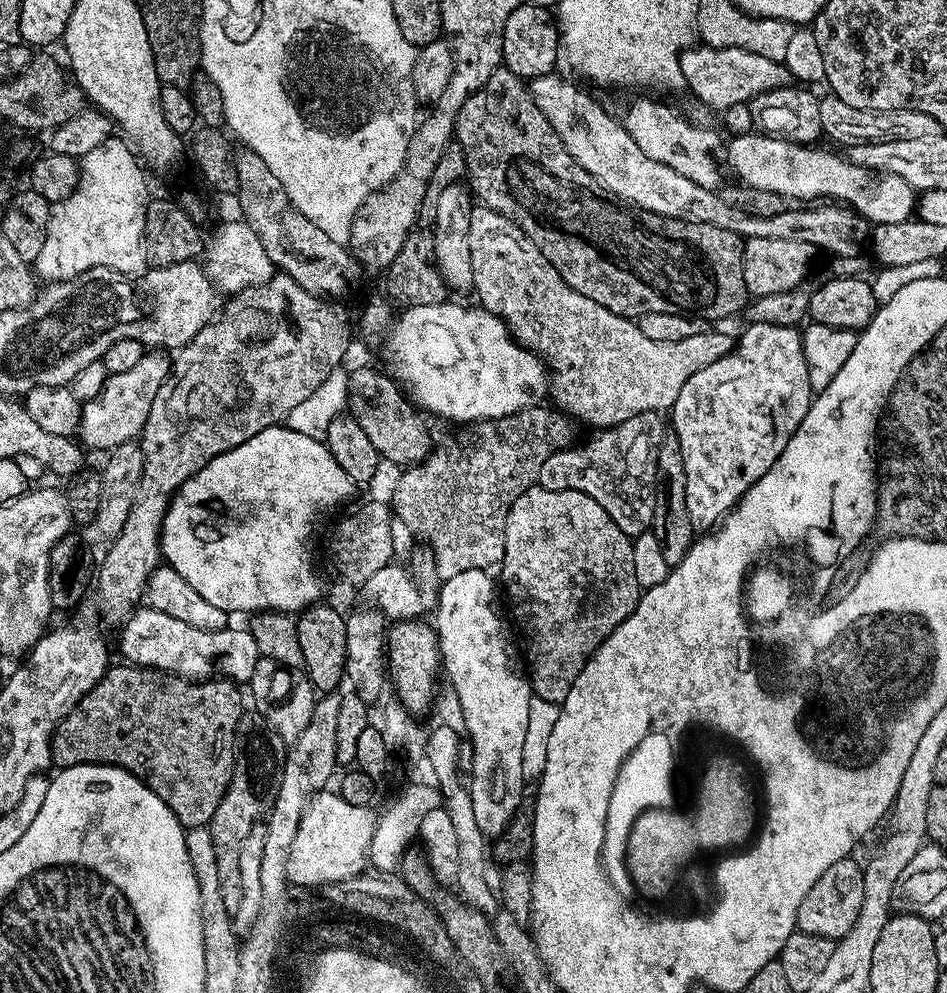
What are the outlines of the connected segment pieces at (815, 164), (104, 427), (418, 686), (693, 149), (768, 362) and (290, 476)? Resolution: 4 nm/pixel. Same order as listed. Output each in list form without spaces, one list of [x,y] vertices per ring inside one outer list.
[[[736,134],[731,139],[728,164],[736,171],[740,179],[737,181],[747,187],[774,190],[774,194],[782,194],[792,202],[829,197],[865,216],[872,226],[910,220],[917,211],[918,192],[906,178],[865,168],[848,159],[847,155],[835,156],[832,152],[823,152],[820,146],[793,144],[790,140],[767,134]]]
[[[158,350],[147,351],[126,372],[108,374],[101,392],[94,399],[83,403],[78,436],[85,447],[111,450],[135,441],[143,433],[150,407],[170,371],[169,361],[164,360],[160,353],[162,352]]]
[[[413,618],[393,623],[386,632],[386,672],[390,677],[390,683],[396,690],[397,697],[413,714],[421,714],[428,708],[432,695],[436,692],[436,672],[441,671],[440,639],[436,637],[435,627],[431,623],[423,624],[424,620]]]
[[[652,100],[634,101],[622,115],[622,123],[626,134],[638,142],[638,150],[642,150],[646,158],[654,158],[654,162],[670,166],[670,170],[682,174],[682,178],[690,178],[690,182],[698,182],[698,186],[703,188],[716,190],[721,187],[720,168],[712,153],[719,146],[720,140],[710,129],[687,124],[674,109],[664,104],[655,104]]]
[[[749,323],[745,328],[732,351],[688,379],[670,409],[670,428],[680,443],[686,466],[686,514],[690,514],[690,526],[696,534],[715,529],[754,482],[778,462],[782,450],[786,450],[786,442],[790,442],[802,418],[806,418],[814,399],[806,370],[803,335],[790,325]]]
[[[286,426],[267,428],[254,438],[242,442],[242,446],[234,446],[234,450],[226,450],[226,454],[218,454],[202,470],[198,470],[191,478],[180,487],[172,496],[168,504],[168,512],[164,515],[164,524],[160,527],[160,555],[166,561],[167,567],[173,568],[206,602],[218,606],[218,610],[229,614],[244,612],[291,612],[299,614],[305,608],[311,608],[313,604],[321,599],[320,596],[320,576],[316,573],[316,564],[312,561],[312,535],[316,532],[316,527],[320,524],[323,516],[328,516],[339,504],[344,504],[352,496],[354,485],[352,479],[334,462],[334,454],[330,454],[327,443],[324,440],[315,440],[306,434],[298,434]]]

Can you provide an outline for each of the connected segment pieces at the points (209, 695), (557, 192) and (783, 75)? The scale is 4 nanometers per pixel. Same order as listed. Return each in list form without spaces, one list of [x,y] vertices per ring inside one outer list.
[[[121,663],[121,668],[109,667],[102,679],[62,718],[52,735],[52,762],[57,769],[73,768],[83,764],[109,764],[134,774],[178,818],[184,829],[211,825],[214,810],[222,802],[232,781],[230,752],[236,727],[242,715],[241,690],[228,679],[185,680],[155,668]]]
[[[503,66],[496,68],[494,74],[490,74],[487,82],[477,92],[470,94],[470,98],[466,98],[466,102],[462,102],[456,115],[454,140],[464,149],[464,166],[467,179],[469,181],[472,179],[470,191],[473,197],[483,207],[493,208],[496,212],[513,220],[530,237],[534,246],[538,246],[538,250],[544,255],[546,262],[550,262],[550,266],[554,266],[554,270],[558,270],[558,274],[562,274],[566,286],[578,290],[578,294],[586,294],[586,298],[594,298],[594,302],[598,302],[598,306],[606,306],[606,310],[629,318],[639,318],[653,312],[654,314],[700,316],[709,322],[724,320],[727,316],[734,315],[736,311],[739,313],[745,307],[748,296],[742,278],[745,237],[730,230],[722,230],[722,226],[703,224],[701,220],[689,220],[679,216],[659,216],[645,208],[621,202],[617,197],[605,192],[599,184],[593,181],[591,174],[582,170],[582,166],[578,166],[578,162],[574,162],[574,158],[566,150],[562,138],[558,138],[554,126],[550,126],[546,114],[542,114],[542,110],[534,102],[529,85],[508,68]]]
[[[693,46],[680,56],[687,91],[692,91],[708,108],[725,110],[738,103],[747,104],[758,94],[789,87],[793,83],[790,70],[783,62],[750,54],[737,48]]]

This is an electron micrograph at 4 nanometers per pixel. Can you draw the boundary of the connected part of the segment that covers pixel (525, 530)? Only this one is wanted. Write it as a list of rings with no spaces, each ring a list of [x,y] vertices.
[[[535,486],[526,490],[510,506],[509,516],[506,518],[505,565],[502,566],[499,579],[504,582],[504,588],[502,584],[503,595],[504,592],[508,595],[508,604],[512,607],[512,616],[516,619],[521,634],[524,635],[524,648],[528,651],[526,675],[532,685],[532,691],[538,698],[546,698],[546,702],[554,702],[559,705],[564,703],[566,694],[570,694],[570,686],[574,686],[578,674],[582,674],[588,659],[596,653],[598,646],[602,646],[604,639],[619,624],[626,622],[626,618],[635,610],[636,603],[639,602],[642,595],[640,583],[634,574],[634,550],[630,537],[618,526],[618,522],[614,522],[614,518],[610,518],[610,514],[606,514],[606,510],[602,510],[602,506],[598,506],[598,502],[594,502],[594,498],[569,488],[566,490],[546,490]]]

